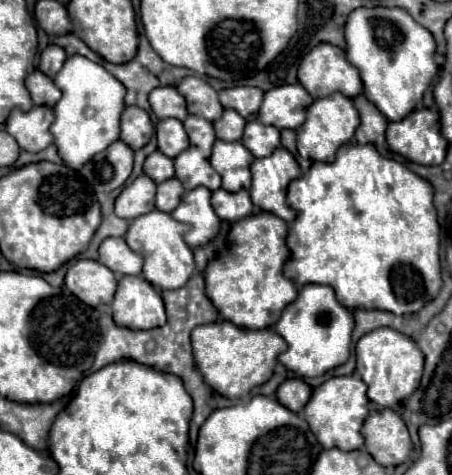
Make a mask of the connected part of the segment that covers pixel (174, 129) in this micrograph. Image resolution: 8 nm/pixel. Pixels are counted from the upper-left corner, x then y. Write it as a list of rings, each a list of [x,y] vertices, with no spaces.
[[[162,119],[156,125],[156,137],[158,137],[158,151],[172,159],[190,145],[182,121],[178,119]]]

